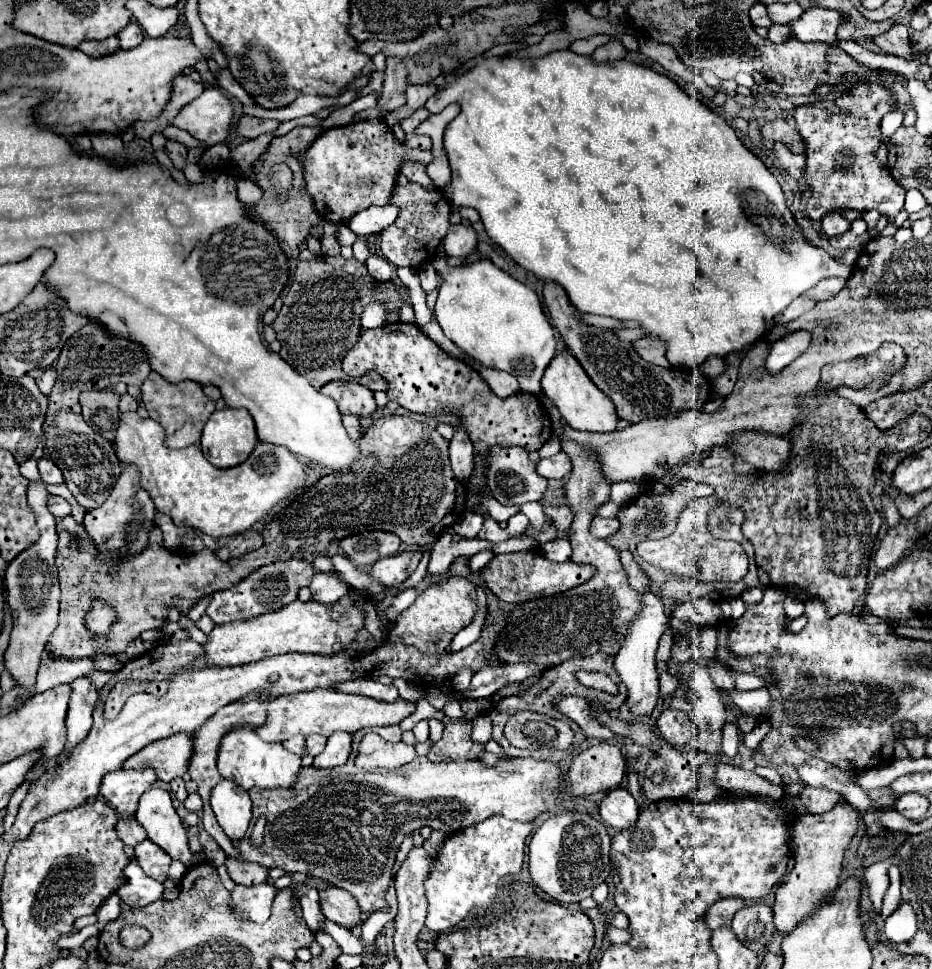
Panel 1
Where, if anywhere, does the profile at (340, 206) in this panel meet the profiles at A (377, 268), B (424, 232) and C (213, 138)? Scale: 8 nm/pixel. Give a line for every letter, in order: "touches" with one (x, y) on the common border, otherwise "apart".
A: apart
B: touches (392, 194)
C: apart

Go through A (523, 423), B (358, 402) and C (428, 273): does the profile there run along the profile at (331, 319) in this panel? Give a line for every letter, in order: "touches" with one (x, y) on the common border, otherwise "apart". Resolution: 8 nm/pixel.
A: touches (364, 372)
B: touches (348, 380)
C: apart

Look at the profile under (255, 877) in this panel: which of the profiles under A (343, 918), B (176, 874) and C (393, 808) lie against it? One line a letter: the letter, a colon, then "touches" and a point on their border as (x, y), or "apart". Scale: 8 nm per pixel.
A: apart
B: apart
C: touches (257, 864)

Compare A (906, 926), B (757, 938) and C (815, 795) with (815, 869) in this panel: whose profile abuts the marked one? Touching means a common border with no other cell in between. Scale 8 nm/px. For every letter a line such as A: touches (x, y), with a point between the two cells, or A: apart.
A: apart
B: touches (772, 918)
C: touches (825, 812)

